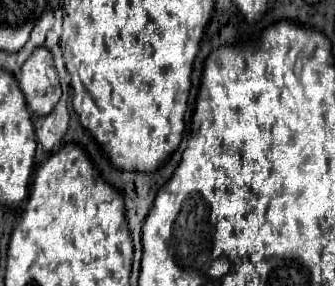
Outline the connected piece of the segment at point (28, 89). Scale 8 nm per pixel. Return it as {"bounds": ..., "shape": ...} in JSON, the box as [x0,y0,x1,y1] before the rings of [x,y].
{"bounds":[19,48,61,116],"shape":[[[47,48],[35,50],[21,68],[19,88],[35,116],[47,116],[61,98],[57,70]]]}

